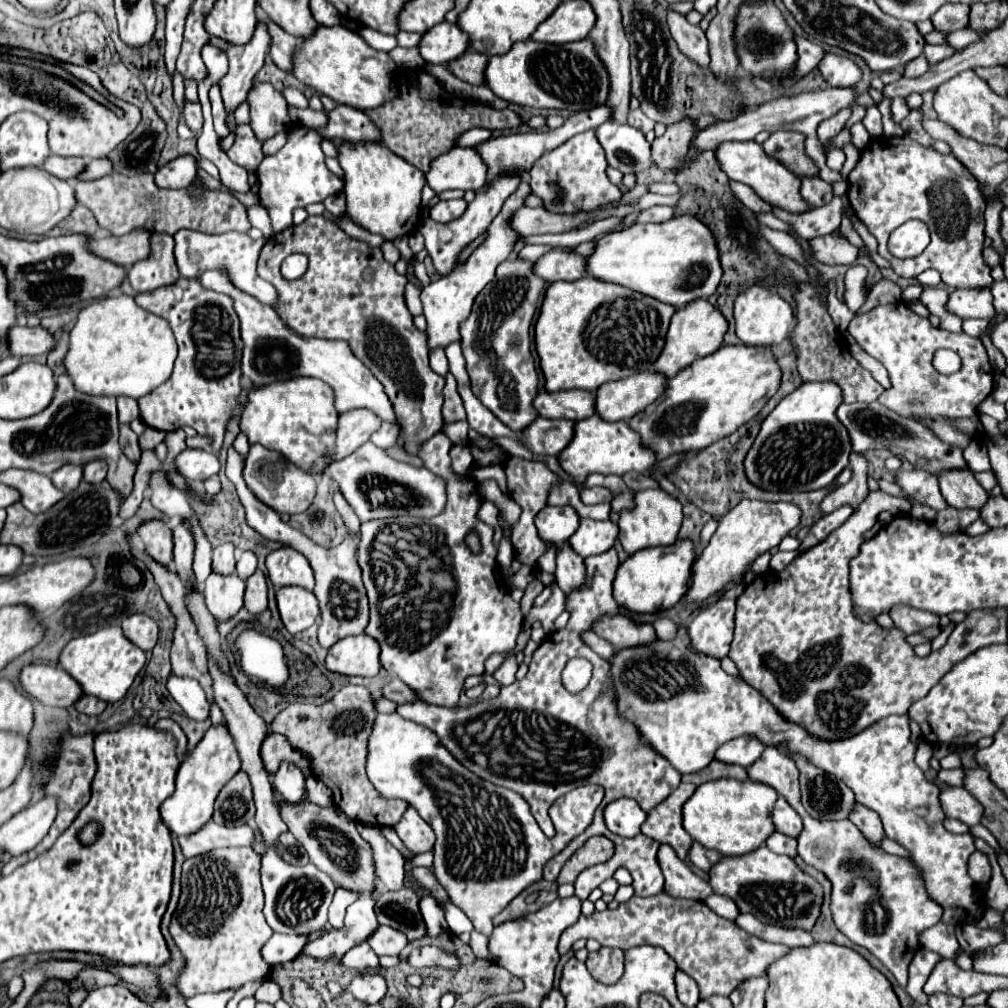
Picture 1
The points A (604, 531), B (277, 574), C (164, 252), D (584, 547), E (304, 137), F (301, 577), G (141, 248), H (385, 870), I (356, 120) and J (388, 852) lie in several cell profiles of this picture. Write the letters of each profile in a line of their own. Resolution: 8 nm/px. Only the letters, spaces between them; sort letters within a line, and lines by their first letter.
A D
B F
C
E
G
H J
I

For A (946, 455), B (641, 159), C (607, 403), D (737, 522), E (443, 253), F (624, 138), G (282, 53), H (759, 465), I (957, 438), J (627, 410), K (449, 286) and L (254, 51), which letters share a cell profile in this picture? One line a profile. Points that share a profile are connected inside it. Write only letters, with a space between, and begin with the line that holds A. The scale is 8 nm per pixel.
A
B F
C J
D
E
G
H
I
K
L

